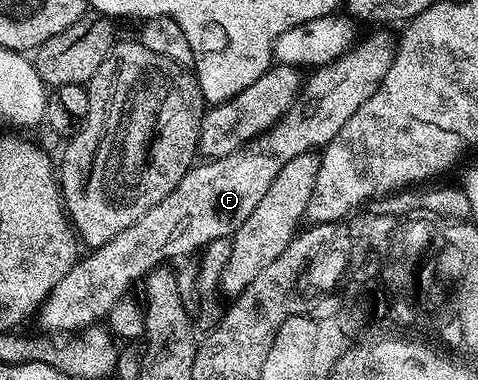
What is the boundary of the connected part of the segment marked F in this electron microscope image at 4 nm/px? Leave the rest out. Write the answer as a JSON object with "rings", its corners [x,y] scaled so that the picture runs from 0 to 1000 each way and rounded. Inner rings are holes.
{"rings":[[[776,89],[770,100],[753,97],[732,126],[718,134],[718,145],[688,168],[665,176],[651,208],[640,208],[630,245],[617,261],[615,274],[584,308],[582,321],[573,321],[552,353],[542,353],[529,371],[515,374],[504,389],[479,400],[479,411],[462,411],[439,421],[418,424],[402,434],[391,450],[391,461],[337,526],[337,537],[320,537],[287,589],[270,589],[262,611],[245,611],[236,632],[222,637],[218,647],[201,647],[188,661],[182,682],[159,687],[136,726],[107,761],[107,776],[86,808],[90,826],[88,866],[98,874],[163,874],[180,858],[207,853],[226,834],[230,816],[247,792],[253,792],[268,771],[274,742],[305,734],[318,711],[339,703],[356,679],[383,679],[389,668],[423,661],[439,637],[456,626],[483,626],[521,579],[529,561],[529,547],[538,547],[538,534],[546,529],[546,516],[563,497],[563,484],[579,474],[579,453],[613,421],[613,411],[649,405],[665,397],[678,384],[686,384],[713,347],[713,337],[730,318],[730,305],[789,242],[797,211],[805,211],[805,189],[826,155],[831,111],[824,97],[810,89]]]}

